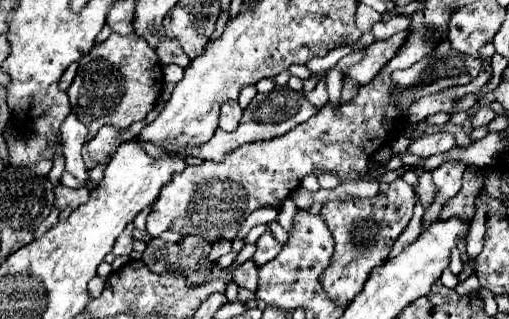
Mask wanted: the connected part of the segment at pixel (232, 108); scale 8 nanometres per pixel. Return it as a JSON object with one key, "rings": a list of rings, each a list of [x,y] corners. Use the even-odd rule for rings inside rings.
{"rings":[[[227,100],[221,104],[221,116],[219,116],[219,128],[233,132],[241,120],[241,106],[237,100]]]}

